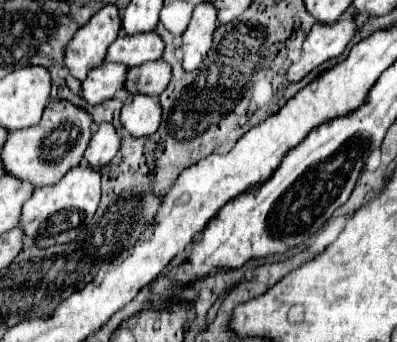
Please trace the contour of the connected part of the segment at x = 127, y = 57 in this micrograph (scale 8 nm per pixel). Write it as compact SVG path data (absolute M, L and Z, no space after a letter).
M154 31L144 35L118 35L118 39L108 47L104 61L136 67L146 61L160 59L162 51L164 43Z

